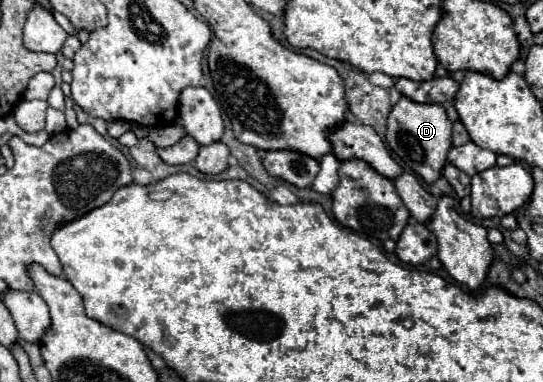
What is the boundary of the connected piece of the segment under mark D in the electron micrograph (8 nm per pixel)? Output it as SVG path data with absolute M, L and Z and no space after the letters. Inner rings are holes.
M401 97L387 119L387 143L407 167L431 185L441 177L441 171L447 165L447 153L451 149L451 121L447 119L443 105L421 105Z

